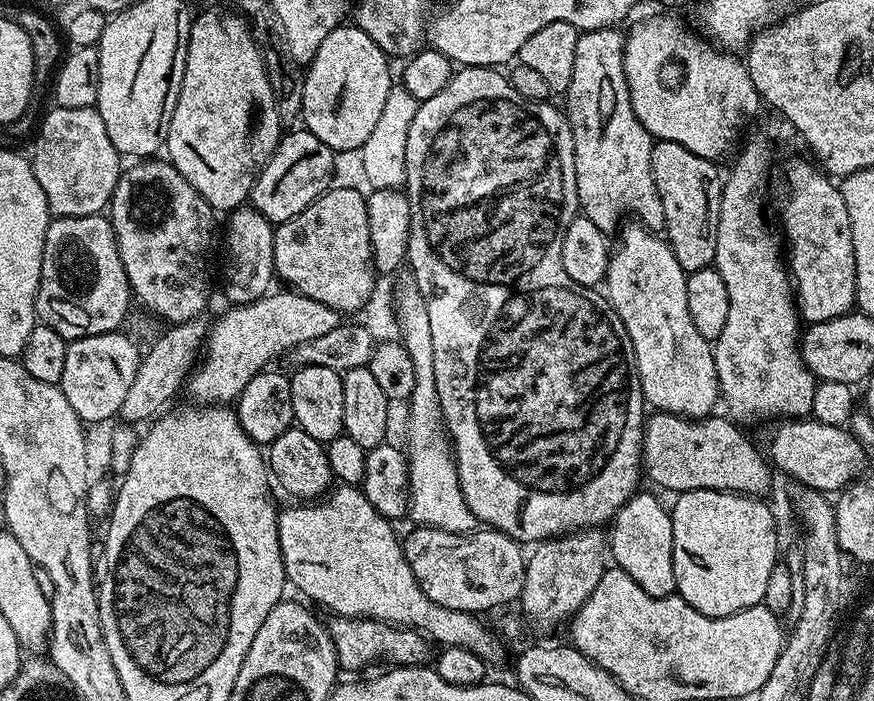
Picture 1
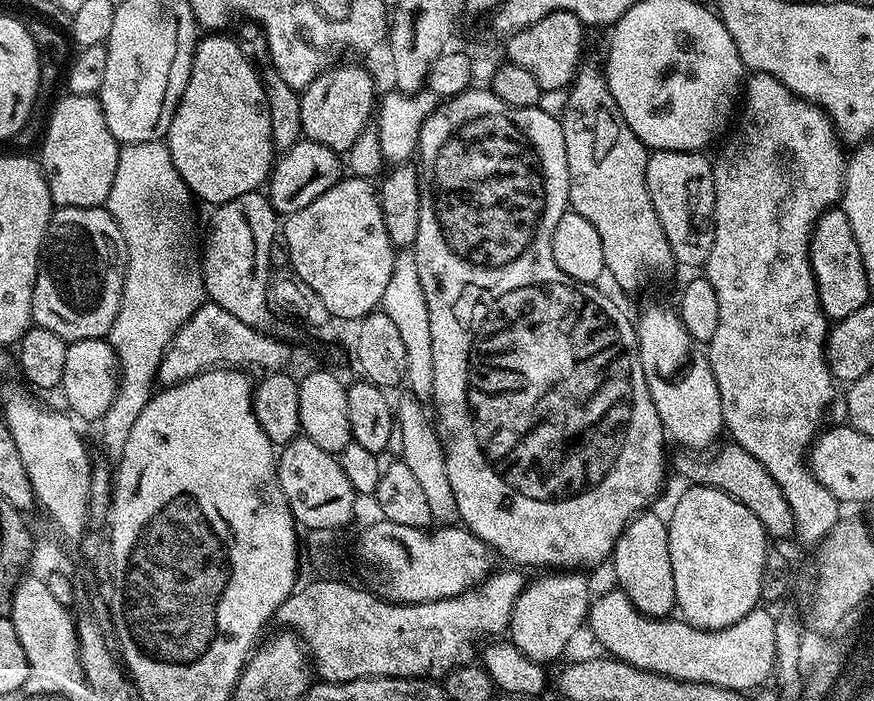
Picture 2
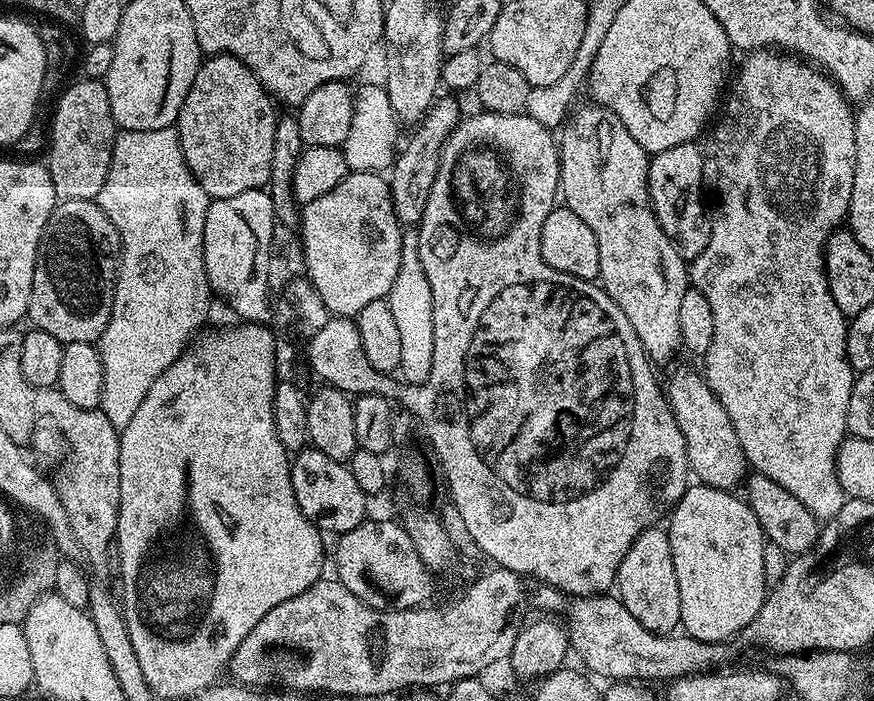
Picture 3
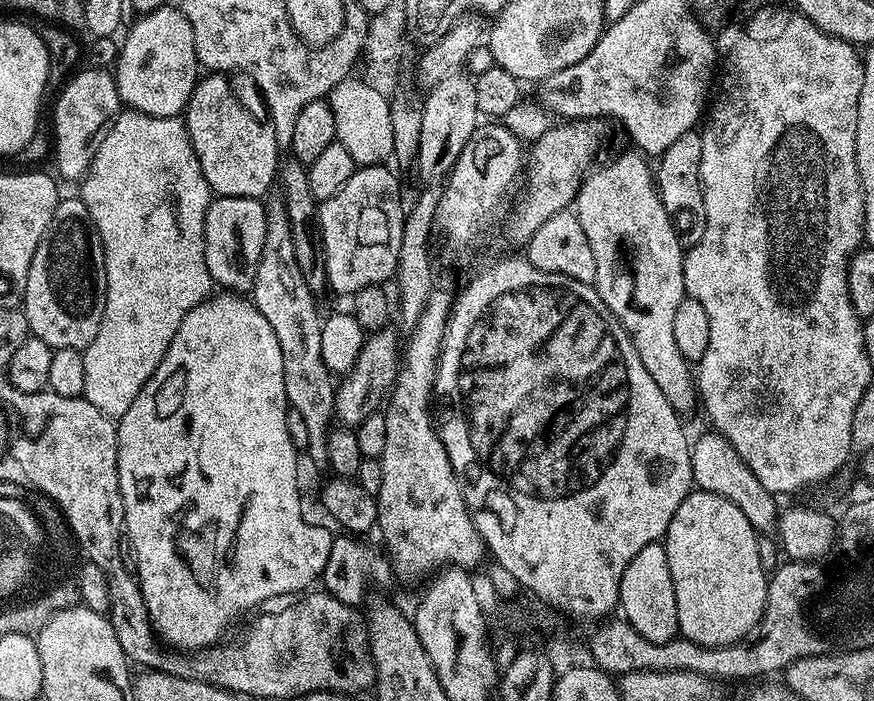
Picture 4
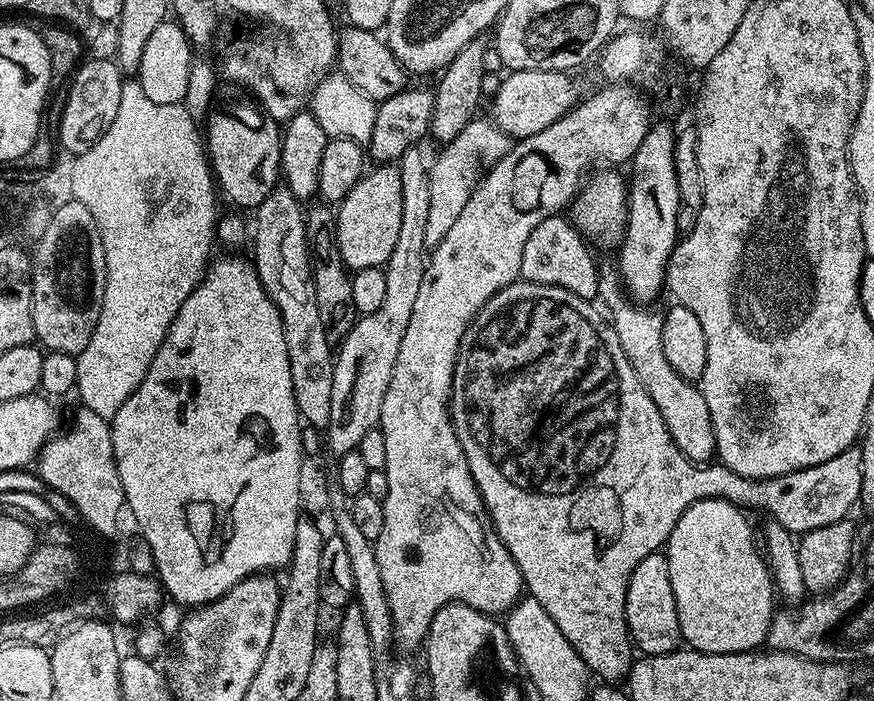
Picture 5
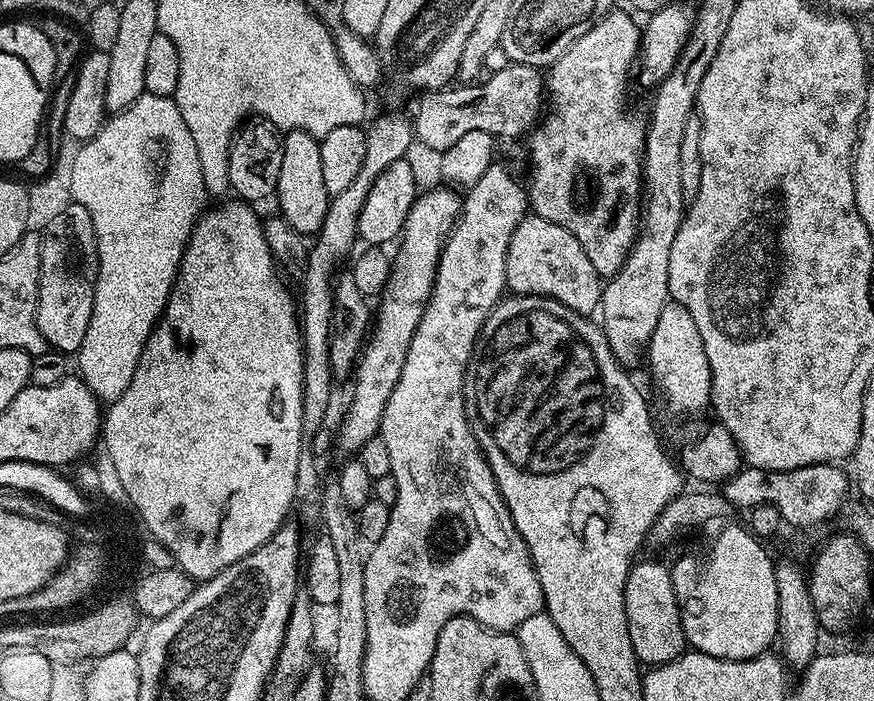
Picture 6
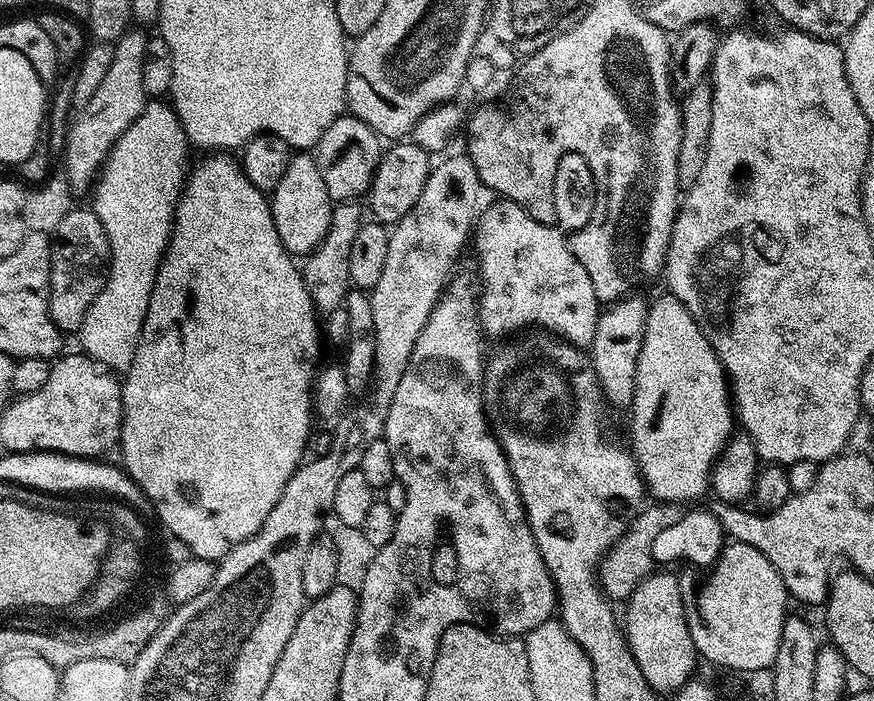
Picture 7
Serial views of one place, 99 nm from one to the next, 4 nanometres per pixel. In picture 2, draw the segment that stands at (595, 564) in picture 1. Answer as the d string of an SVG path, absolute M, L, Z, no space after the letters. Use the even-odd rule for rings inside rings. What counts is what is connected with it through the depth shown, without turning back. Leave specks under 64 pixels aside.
M548 570L536 581L529 583L516 599L516 605L512 611L512 622L510 625L510 639L526 658L533 660L535 664L551 665L551 660L556 660L568 648L568 643L576 636L576 631L585 627L590 611L590 596L588 600L587 575L576 570Z

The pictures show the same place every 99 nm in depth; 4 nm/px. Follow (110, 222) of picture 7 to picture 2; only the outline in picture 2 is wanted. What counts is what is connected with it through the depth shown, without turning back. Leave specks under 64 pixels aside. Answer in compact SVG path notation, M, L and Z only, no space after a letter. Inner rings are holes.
M151 140L121 147L118 170L114 174L114 186L110 186L106 205L109 214L116 219L122 230L126 249L124 293L112 331L106 337L120 364L120 387L116 390L110 410L106 410L102 418L104 448L108 451L107 459L112 462L119 462L122 458L126 450L126 438L130 438L134 422L138 422L138 414L142 414L142 410L154 395L152 384L157 383L157 372L164 359L164 351L179 328L206 300L204 277L197 261L196 264L192 261L192 204L194 205L194 197L178 174L167 143Z

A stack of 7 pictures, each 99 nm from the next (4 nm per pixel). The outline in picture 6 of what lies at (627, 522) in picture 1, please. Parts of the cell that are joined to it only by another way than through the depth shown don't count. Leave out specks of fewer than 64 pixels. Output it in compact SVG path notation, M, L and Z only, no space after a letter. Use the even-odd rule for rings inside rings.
M643 560L633 563L626 578L626 622L630 626L630 646L634 646L634 654L641 665L655 666L682 655L686 651L686 641L680 621L680 603L674 594L671 567L656 560Z

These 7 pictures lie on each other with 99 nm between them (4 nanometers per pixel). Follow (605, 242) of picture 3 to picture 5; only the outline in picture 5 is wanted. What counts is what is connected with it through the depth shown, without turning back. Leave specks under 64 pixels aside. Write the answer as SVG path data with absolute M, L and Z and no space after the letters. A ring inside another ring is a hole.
M601 267L599 274L598 296L608 303L610 323L618 334L618 342L622 342L622 354L626 354L630 366L634 366L634 374L638 374L638 382L642 382L646 394L654 398L654 406L658 406L658 414L662 414L662 422L666 422L670 438L674 438L674 446L678 446L678 450L682 450L682 454L695 464L711 461L708 459L713 459L716 439L710 422L710 409L706 407L706 398L702 398L699 387L693 381L682 378L682 374L666 362L666 354L662 351L663 315L659 311L656 313L652 306L629 302L615 267Z

